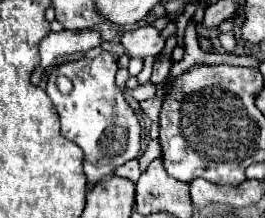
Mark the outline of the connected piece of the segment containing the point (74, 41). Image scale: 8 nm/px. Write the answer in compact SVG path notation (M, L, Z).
M60 30L50 32L40 42L40 65L32 74L34 86L44 86L42 81L43 72L56 62L60 56L74 56L80 52L86 52L90 48L100 46L100 34L92 30Z

